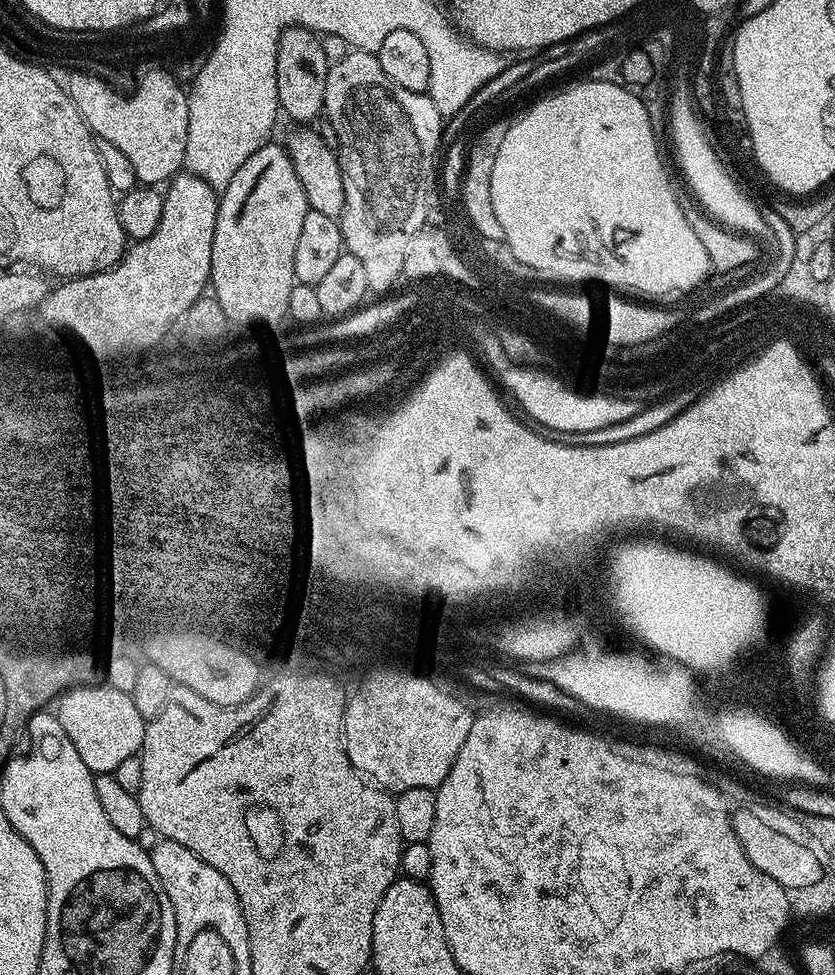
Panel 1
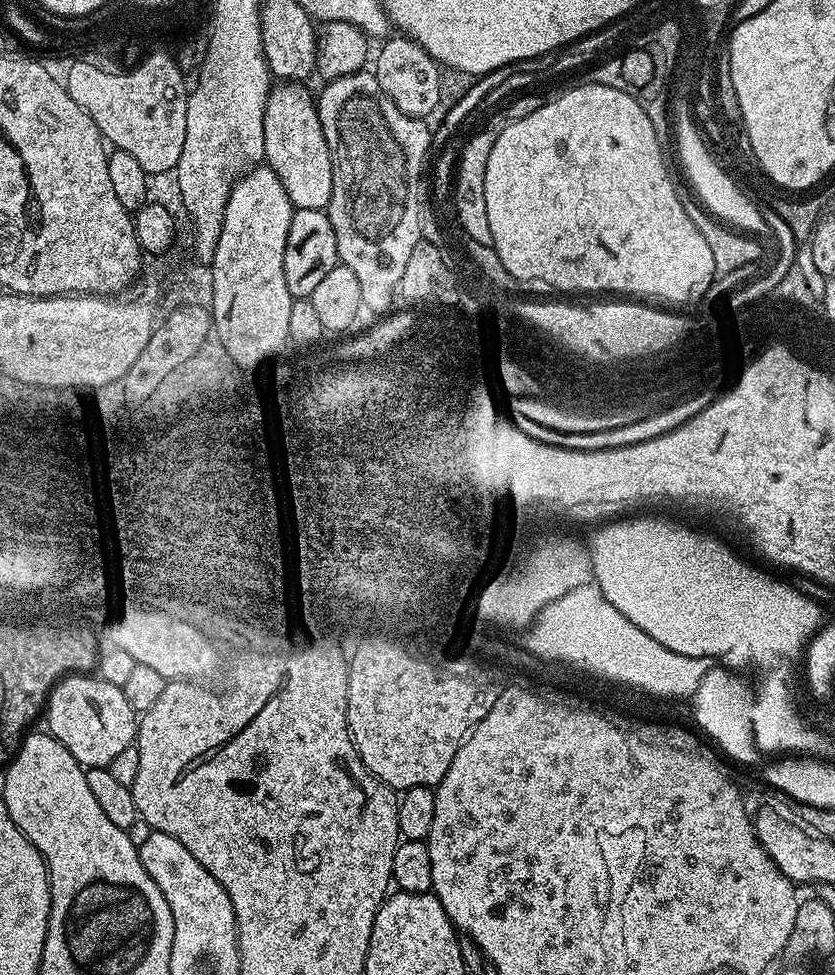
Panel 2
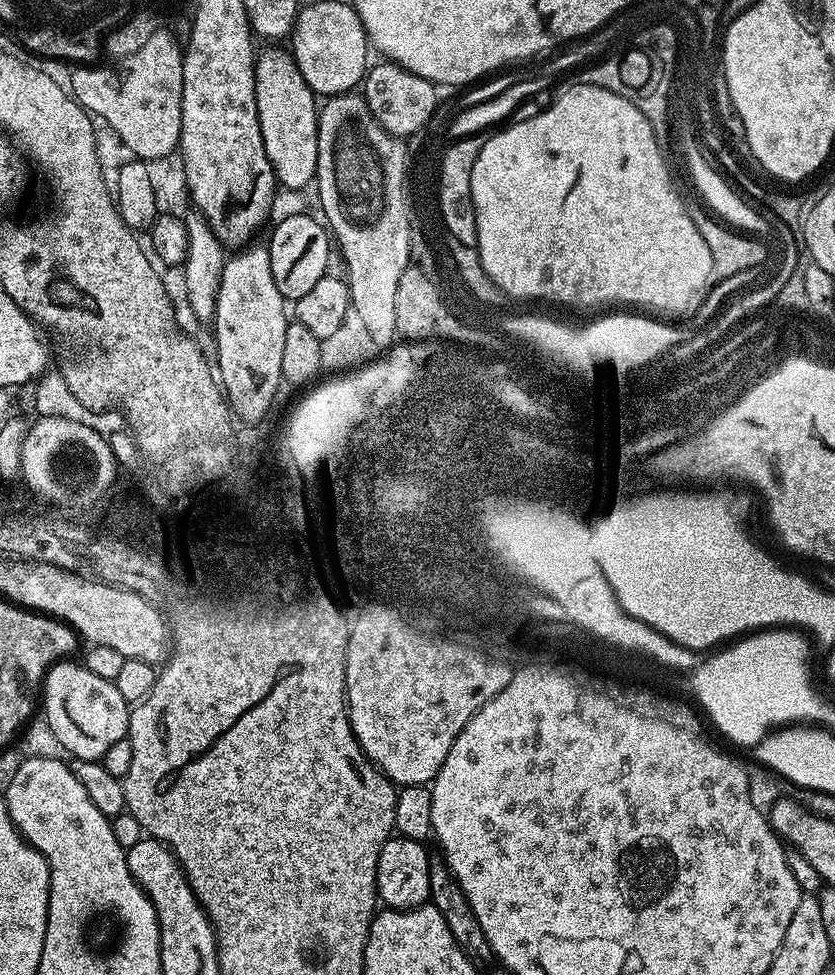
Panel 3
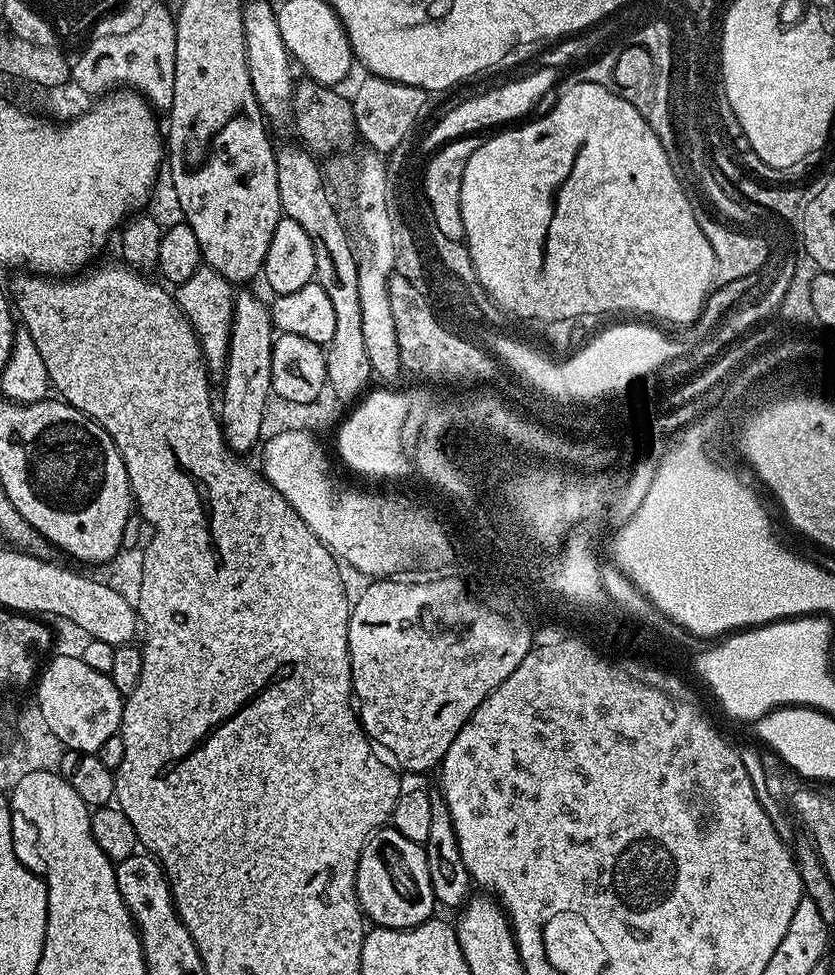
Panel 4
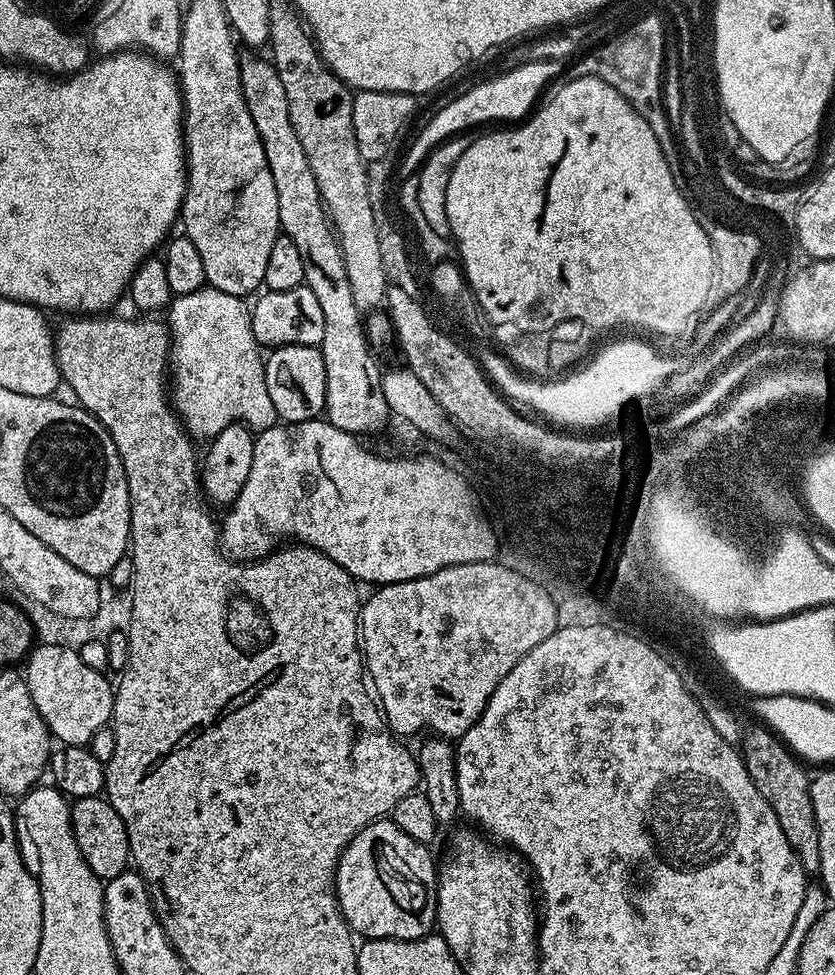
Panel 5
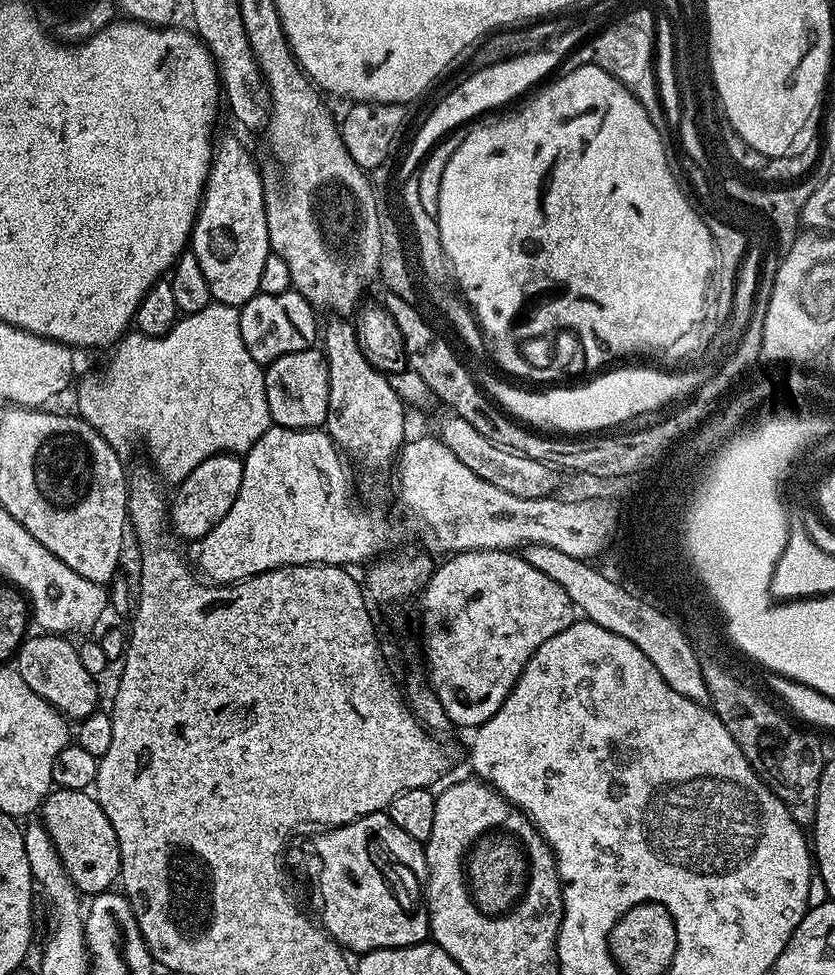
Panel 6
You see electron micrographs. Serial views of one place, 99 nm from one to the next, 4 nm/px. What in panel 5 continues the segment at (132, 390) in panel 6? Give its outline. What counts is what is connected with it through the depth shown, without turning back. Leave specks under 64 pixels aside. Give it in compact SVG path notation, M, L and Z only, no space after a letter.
M205 286L194 290L194 294L175 297L167 309L166 323L170 333L170 403L176 415L180 417L180 423L183 424L189 436L195 438L197 441L204 440L203 442L208 442L211 441L212 437L222 434L222 430L226 430L226 426L237 422L247 424L253 433L256 434L275 426L278 422L278 417L274 410L274 402L270 402L270 390L266 390L266 378L264 377L265 357L262 355L261 345L257 344L254 338L252 309L245 297L235 296L234 294L222 294L222 290Z

